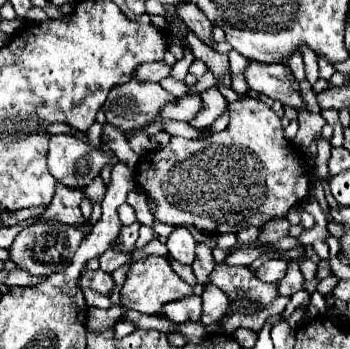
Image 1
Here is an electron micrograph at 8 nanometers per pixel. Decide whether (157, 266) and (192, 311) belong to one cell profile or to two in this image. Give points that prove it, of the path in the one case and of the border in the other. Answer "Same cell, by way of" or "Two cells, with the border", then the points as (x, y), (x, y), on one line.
Two cells, with the border (163, 316), (164, 307), (166, 304), (174, 302), (174, 300), (181, 300), (182, 298), (185, 298), (186, 296), (193, 294)

